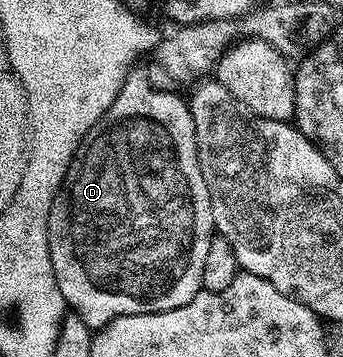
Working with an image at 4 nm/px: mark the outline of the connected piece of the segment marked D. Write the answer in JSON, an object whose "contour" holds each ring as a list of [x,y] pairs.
{"contour":[[[139,69],[131,70],[129,77],[124,81],[124,85],[120,89],[120,93],[116,97],[116,101],[112,101],[112,105],[104,113],[104,117],[100,117],[100,121],[94,124],[94,128],[86,134],[84,141],[78,147],[78,152],[74,155],[74,160],[70,162],[68,173],[64,177],[61,189],[58,190],[58,196],[54,199],[52,209],[48,213],[48,249],[52,257],[52,269],[56,273],[56,285],[60,285],[60,293],[64,297],[67,308],[73,311],[73,314],[79,315],[83,321],[92,329],[101,329],[106,324],[114,320],[115,315],[135,315],[136,313],[160,313],[168,309],[176,309],[183,307],[188,301],[192,301],[192,297],[196,297],[196,293],[202,290],[202,274],[204,273],[204,260],[208,254],[208,245],[214,240],[216,234],[214,230],[214,222],[212,221],[212,205],[210,204],[210,194],[208,193],[208,185],[204,181],[204,173],[200,173],[200,161],[196,153],[196,137],[194,136],[194,122],[192,121],[192,113],[190,112],[190,104],[185,98],[182,99],[178,95],[173,95],[170,91],[157,91],[154,83]]]}

